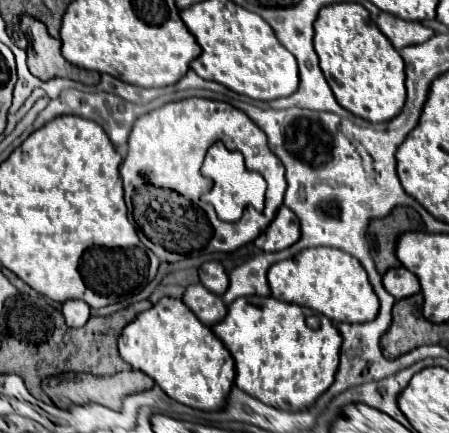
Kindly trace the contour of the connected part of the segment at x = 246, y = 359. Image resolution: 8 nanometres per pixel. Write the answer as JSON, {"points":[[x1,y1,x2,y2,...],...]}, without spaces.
{"points":[[244,296,238,298,228,306,228,318,212,326,224,346,232,352,236,360,236,386,242,388,246,394,258,398,264,404,276,406,280,410,306,410,310,408,318,396,322,396,334,382,338,364,340,364,340,346,342,336,340,330,326,318,320,316,320,328,310,328,306,324,306,316,310,314,308,308,288,304,276,300,272,296]]}

